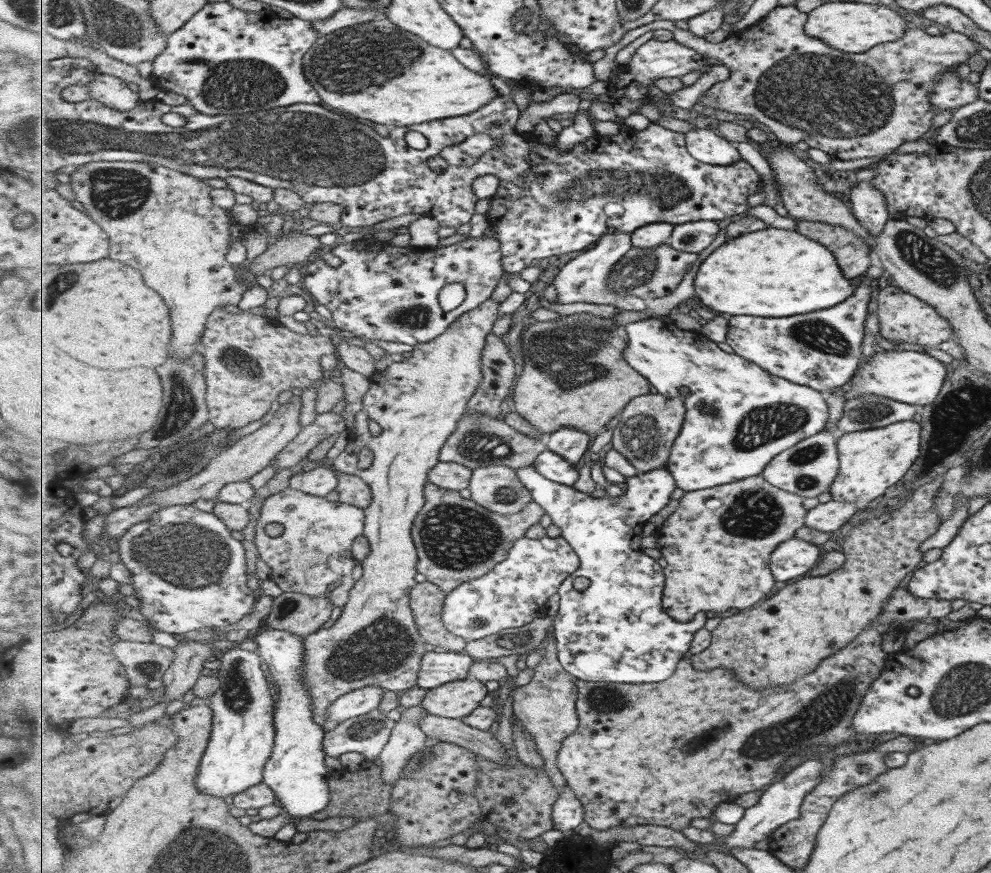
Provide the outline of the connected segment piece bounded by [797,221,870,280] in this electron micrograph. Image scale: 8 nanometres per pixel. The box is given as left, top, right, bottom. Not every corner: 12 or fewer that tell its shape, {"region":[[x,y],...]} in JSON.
{"region":[[798,221],[797,232],[831,250],[848,280],[870,266],[850,231]]}

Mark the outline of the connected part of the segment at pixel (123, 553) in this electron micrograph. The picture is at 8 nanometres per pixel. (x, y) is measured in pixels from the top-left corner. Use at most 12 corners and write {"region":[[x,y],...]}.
{"region":[[163,507],[116,557],[139,612],[177,636],[253,611],[244,543]]}

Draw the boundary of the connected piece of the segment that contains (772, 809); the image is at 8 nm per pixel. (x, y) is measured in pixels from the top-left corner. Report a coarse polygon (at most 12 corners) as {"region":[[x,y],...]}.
{"region":[[806,760],[773,783],[721,846],[754,849],[797,819],[821,781]]}

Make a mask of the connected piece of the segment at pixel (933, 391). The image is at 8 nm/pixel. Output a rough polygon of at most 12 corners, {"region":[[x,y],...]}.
{"region":[[919,351],[874,352],[843,391],[917,408],[935,400],[941,361]]}

